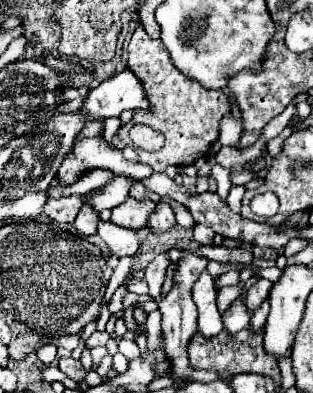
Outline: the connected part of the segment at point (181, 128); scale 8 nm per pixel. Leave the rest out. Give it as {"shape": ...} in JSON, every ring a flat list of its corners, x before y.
{"shape":[[138,26,132,34,132,40,128,44,128,70,138,76,142,82,146,94,148,94,148,110,134,112,132,120,124,126,120,126,118,136,132,146,128,138,128,130,134,124,146,124,154,130,162,132,166,136,166,144,160,148,160,152,144,152,136,148,138,158,142,164,148,164,154,172,164,172,168,164,194,164,198,158,206,156,210,146,218,140,220,134,220,120,232,112,228,98,222,94,222,90,206,90,198,82,188,80,182,76,168,60,168,54,162,46,162,40,154,40,146,34,142,26]]}

